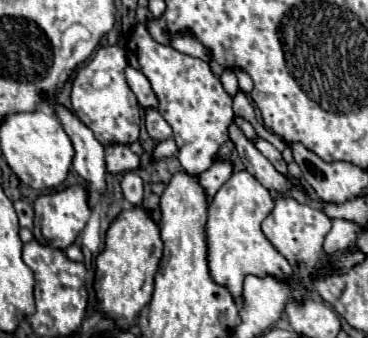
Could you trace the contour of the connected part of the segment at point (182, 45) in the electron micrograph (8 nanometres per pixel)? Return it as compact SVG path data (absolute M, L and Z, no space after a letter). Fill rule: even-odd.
M187 33L187 35L171 35L171 47L175 47L177 51L203 59L203 61L211 61L211 53L207 51L207 47L203 47L203 43L199 43L199 39L195 39L195 35Z

